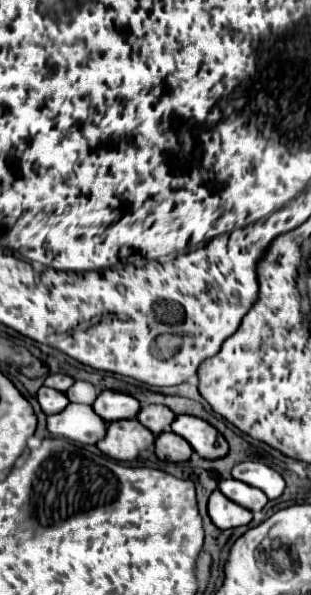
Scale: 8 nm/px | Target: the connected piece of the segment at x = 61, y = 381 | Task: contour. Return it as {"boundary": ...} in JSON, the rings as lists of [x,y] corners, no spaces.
{"boundary":[[[50,374],[46,378],[46,382],[44,382],[44,386],[54,388],[54,390],[60,390],[60,392],[66,392],[72,384],[74,384],[74,378],[70,378],[66,374]]]}

